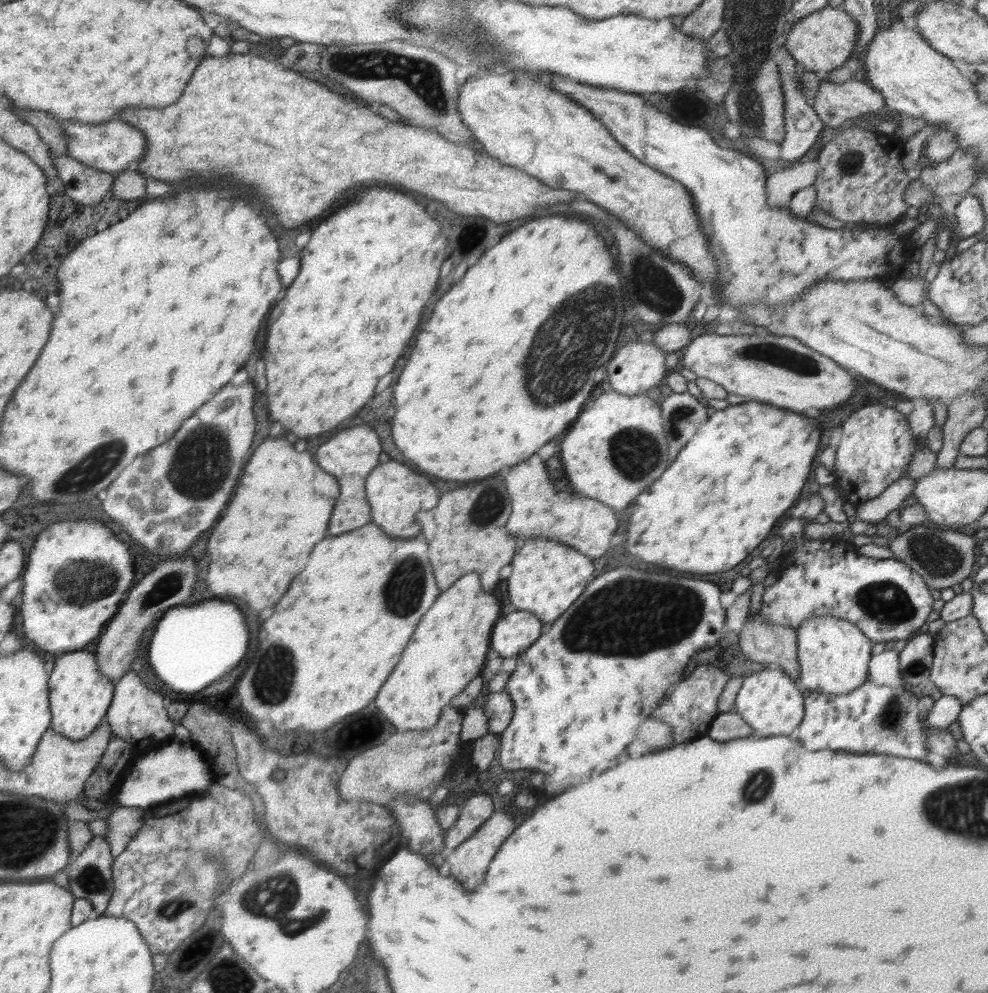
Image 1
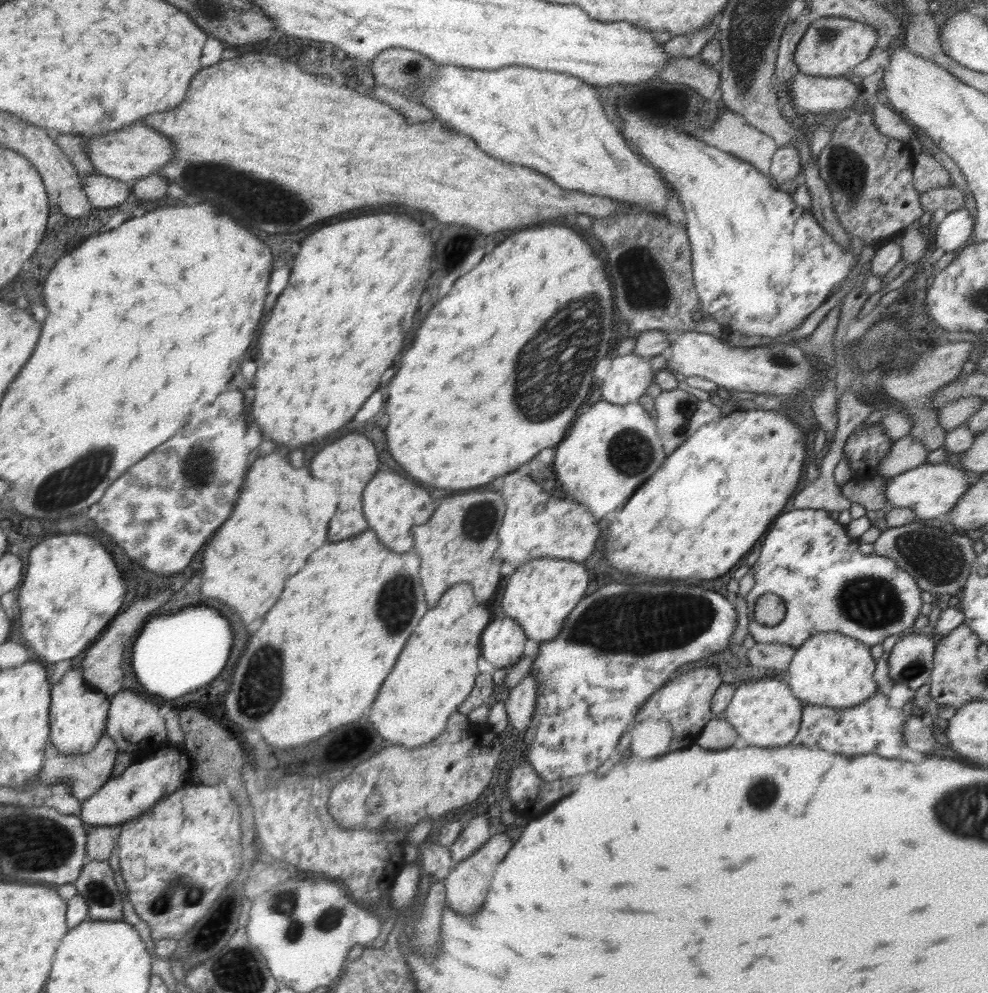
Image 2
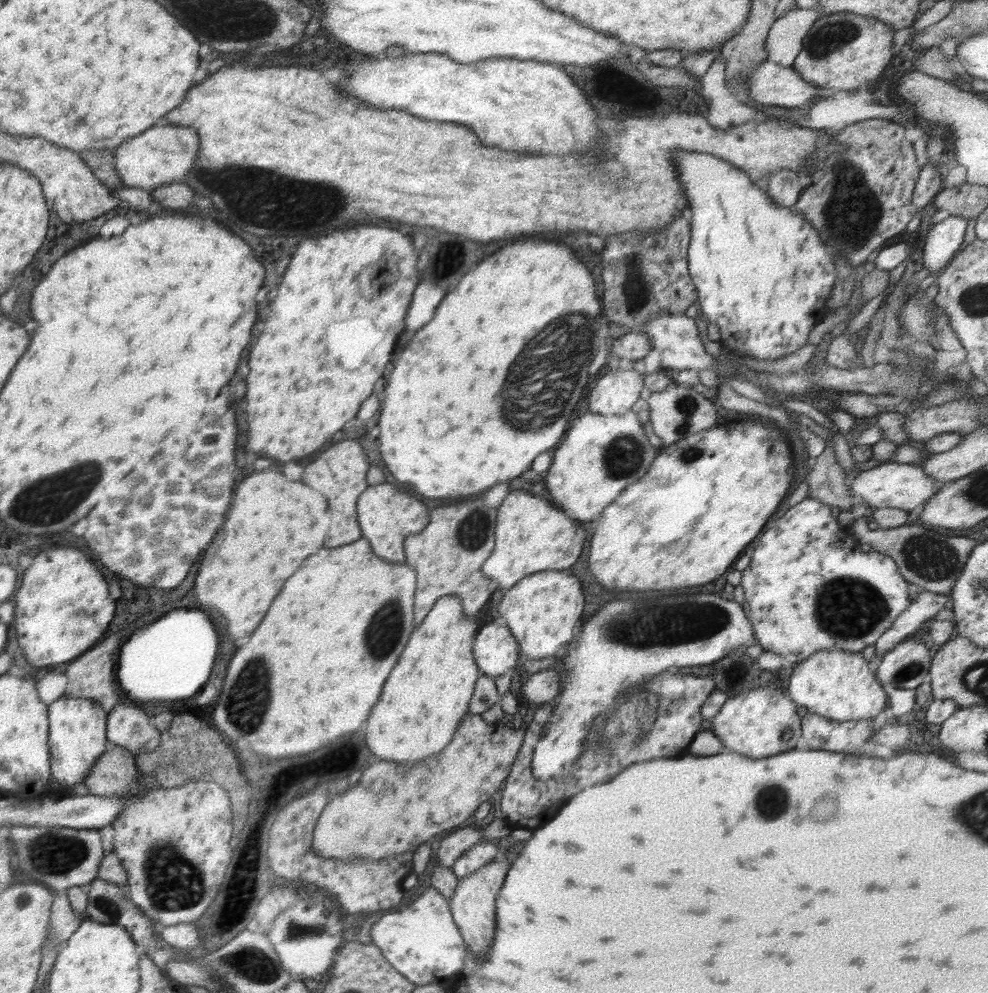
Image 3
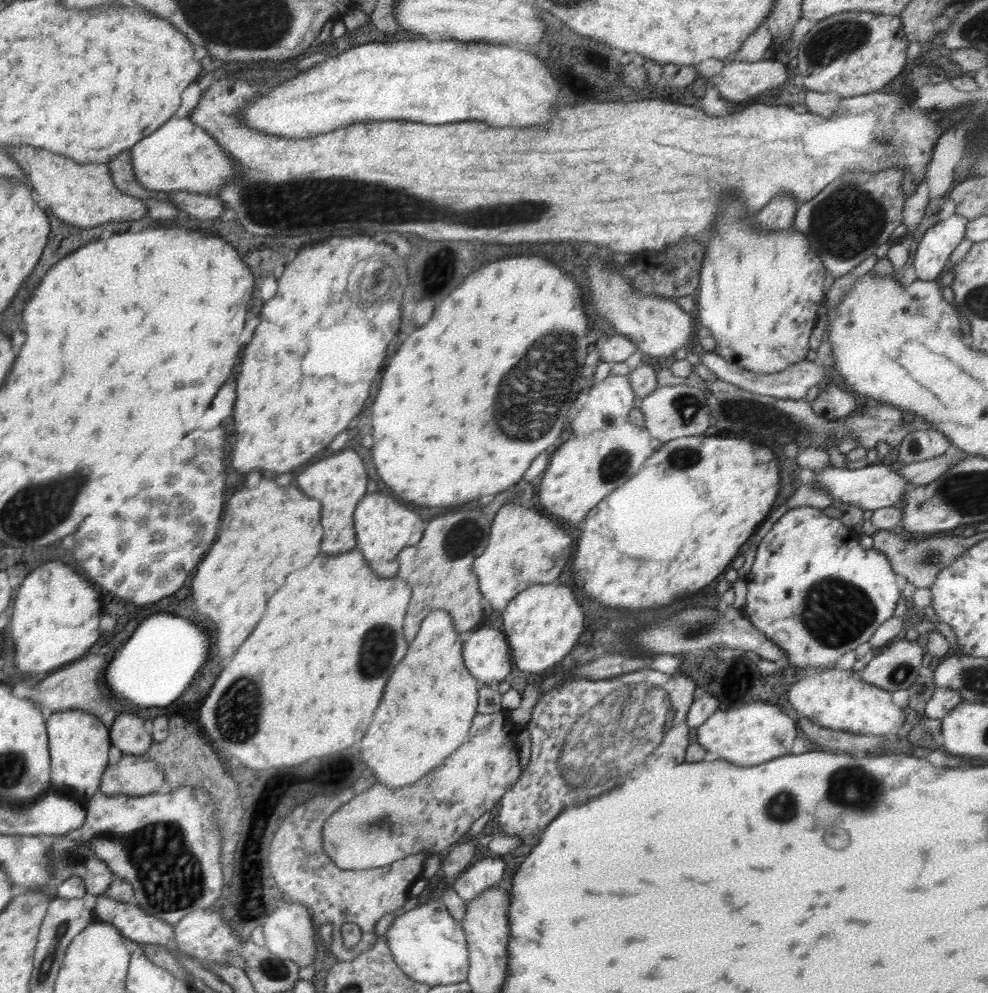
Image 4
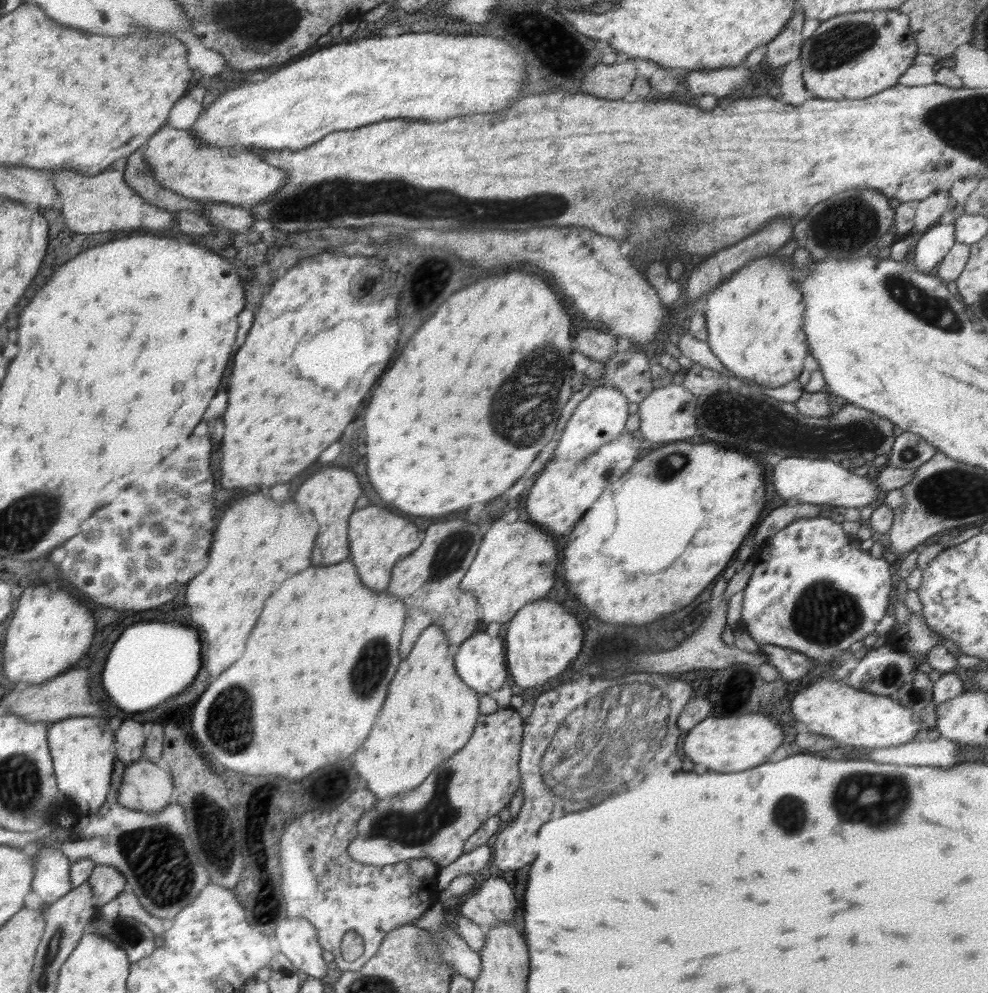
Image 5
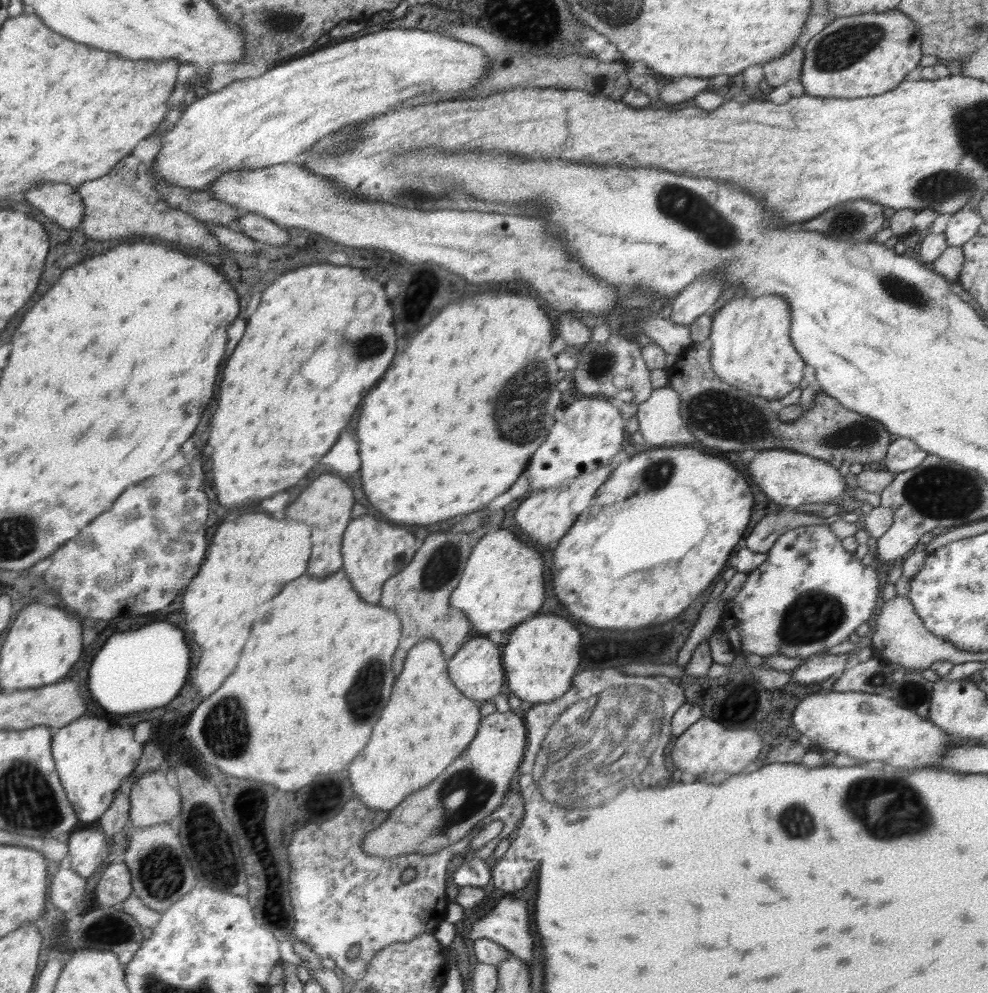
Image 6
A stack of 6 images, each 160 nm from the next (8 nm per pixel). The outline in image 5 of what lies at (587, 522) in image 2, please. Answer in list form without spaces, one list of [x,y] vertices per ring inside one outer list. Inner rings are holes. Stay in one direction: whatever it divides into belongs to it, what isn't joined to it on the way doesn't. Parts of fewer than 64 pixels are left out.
[[[500,518],[486,532],[478,556],[460,581],[463,591],[472,593],[479,604],[480,619],[490,622],[508,622],[526,603],[543,599],[554,586],[554,570],[558,564],[558,550],[550,534],[531,521]]]

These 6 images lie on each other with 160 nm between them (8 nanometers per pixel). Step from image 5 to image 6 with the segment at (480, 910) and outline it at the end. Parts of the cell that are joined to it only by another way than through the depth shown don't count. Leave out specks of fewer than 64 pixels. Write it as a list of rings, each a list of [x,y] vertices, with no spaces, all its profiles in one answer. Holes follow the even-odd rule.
[[[512,893],[505,895],[499,902],[496,902],[496,906],[491,908],[490,912],[472,924],[472,928],[466,932],[467,940],[475,941],[479,938],[489,938],[507,948],[510,953],[515,954],[521,961],[530,966],[534,960],[534,950],[536,950],[534,940],[536,938],[533,938],[530,933],[530,916],[524,902],[524,899],[519,899]]]

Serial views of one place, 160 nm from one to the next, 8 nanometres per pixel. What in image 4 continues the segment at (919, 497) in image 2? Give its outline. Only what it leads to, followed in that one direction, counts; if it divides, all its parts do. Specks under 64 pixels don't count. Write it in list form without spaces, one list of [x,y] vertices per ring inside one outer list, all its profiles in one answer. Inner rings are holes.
[[[882,462],[868,464],[863,468],[847,469],[837,468],[832,465],[825,466],[823,470],[815,472],[817,477],[814,483],[817,487],[830,493],[834,500],[865,510],[878,510],[888,506],[901,505],[901,498],[907,491],[908,483],[898,472],[899,465],[884,465]]]

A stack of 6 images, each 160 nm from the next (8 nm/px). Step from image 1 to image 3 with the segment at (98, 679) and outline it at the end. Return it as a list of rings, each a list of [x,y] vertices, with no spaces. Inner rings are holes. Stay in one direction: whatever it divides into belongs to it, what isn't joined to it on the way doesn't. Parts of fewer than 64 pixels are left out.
[[[62,695],[48,705],[51,719],[52,779],[66,786],[79,785],[87,780],[93,766],[106,750],[106,711],[92,699]]]

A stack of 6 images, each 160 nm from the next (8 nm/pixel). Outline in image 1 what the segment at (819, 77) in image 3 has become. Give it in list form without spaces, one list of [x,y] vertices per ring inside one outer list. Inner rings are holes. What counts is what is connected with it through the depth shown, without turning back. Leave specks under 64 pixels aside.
[[[828,4],[788,27],[789,31],[783,37],[783,47],[803,70],[818,74],[827,74],[847,62],[853,55],[859,33],[859,24],[851,14],[844,12],[839,6],[832,7]]]

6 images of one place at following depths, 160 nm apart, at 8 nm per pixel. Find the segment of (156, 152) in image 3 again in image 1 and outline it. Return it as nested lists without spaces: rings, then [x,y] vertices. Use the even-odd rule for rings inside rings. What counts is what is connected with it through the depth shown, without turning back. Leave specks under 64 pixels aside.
[[[112,118],[105,123],[83,123],[80,121],[58,121],[65,132],[67,153],[82,164],[97,168],[102,172],[120,173],[134,167],[146,156],[148,142],[146,135],[138,127]]]

